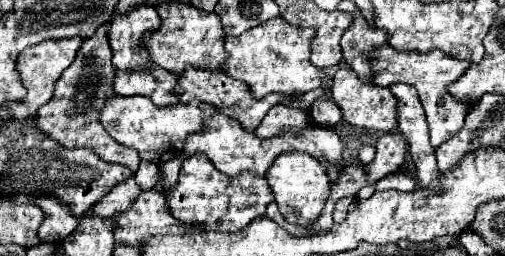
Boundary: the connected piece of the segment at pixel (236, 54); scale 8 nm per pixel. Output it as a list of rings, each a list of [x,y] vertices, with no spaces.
[[[283,17],[269,19],[265,25],[257,25],[239,37],[225,37],[227,61],[221,71],[245,81],[255,99],[263,99],[271,91],[283,95],[307,93],[321,85],[319,69],[309,61],[313,39],[315,31],[309,27],[293,27]]]

